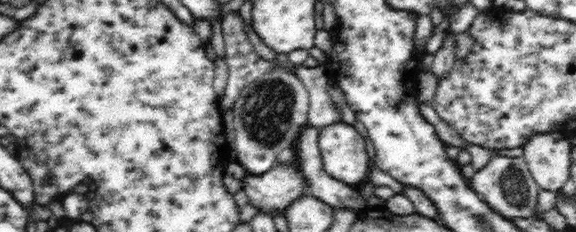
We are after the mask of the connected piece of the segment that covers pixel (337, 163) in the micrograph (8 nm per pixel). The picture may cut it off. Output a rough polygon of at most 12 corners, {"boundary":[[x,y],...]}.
{"boundary":[[340,121],[319,130],[324,170],[369,180],[365,138]]}

